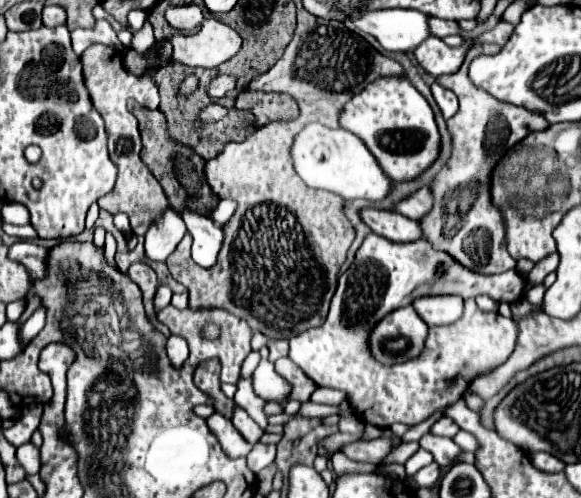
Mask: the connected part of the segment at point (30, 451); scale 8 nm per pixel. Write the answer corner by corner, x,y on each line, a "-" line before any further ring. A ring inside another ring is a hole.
28,442
26,446
20,446
16,456
18,456
18,462
28,476
40,472
40,450
36,446
32,446
32,442

